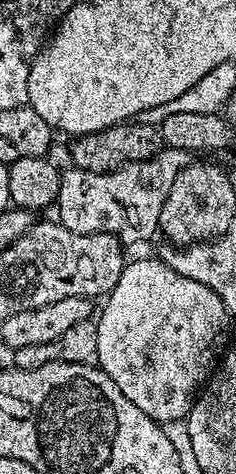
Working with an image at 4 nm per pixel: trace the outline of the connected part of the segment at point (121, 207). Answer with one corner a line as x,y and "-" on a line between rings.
164,148
149,160
128,162
115,170
104,174
89,172
78,168
64,169
61,174
61,188
57,203
57,220
74,234
113,234
120,242
143,242
151,238
159,230
161,208
165,208
165,200
173,188
173,180
177,180
177,172
184,170
193,160
192,155
183,150

